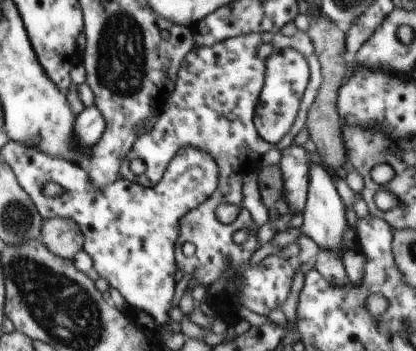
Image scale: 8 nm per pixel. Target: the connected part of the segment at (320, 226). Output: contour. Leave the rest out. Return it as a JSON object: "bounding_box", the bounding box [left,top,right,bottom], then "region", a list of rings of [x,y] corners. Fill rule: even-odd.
{"bounding_box":[271,162,348,254],"region":[[[321,162],[310,163],[310,187],[303,213],[303,224],[299,229],[291,227],[285,232],[277,232],[271,241],[273,245],[283,249],[289,243],[295,242],[302,233],[305,233],[319,245],[320,249],[335,250],[341,254],[340,247],[343,243],[343,233],[345,233],[348,223],[345,218],[344,201],[337,191],[335,178],[336,174],[321,165]]]}

